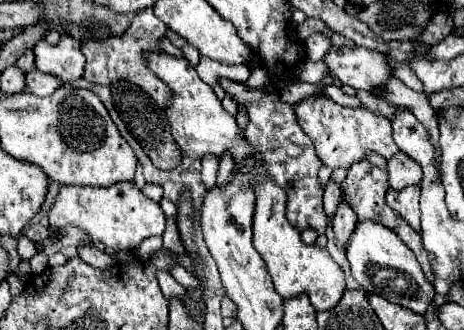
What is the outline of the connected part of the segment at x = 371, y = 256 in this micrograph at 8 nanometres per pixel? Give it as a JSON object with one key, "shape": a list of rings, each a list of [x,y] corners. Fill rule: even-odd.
{"shape":[[[360,222],[348,242],[348,262],[352,268],[352,276],[354,280],[368,292],[378,292],[382,298],[394,302],[394,304],[402,304],[404,308],[410,308],[418,314],[424,314],[426,308],[430,306],[432,298],[434,298],[434,288],[432,284],[424,278],[424,272],[416,260],[416,256],[410,252],[410,248],[406,248],[406,244],[402,244],[402,240],[388,230],[382,224],[376,222]]]}

